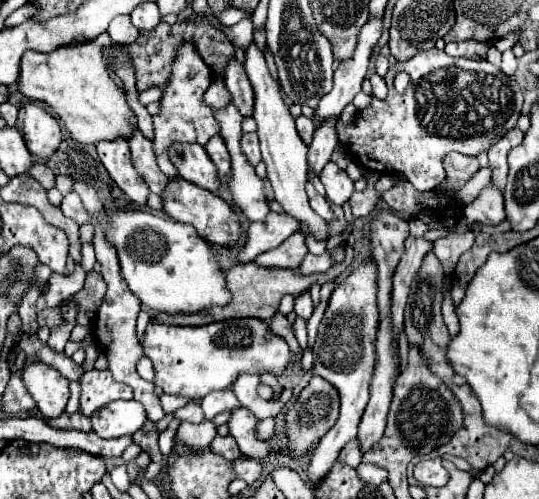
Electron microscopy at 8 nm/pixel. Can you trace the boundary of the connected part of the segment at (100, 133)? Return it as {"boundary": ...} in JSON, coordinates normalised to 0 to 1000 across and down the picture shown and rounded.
{"boundary":[[[191,64],[176,84],[165,84],[158,92],[106,96],[98,104],[50,100],[39,116],[32,180],[50,196],[87,204],[98,216],[98,224],[109,232],[109,240],[121,248],[132,277],[150,289],[176,289],[184,281],[206,281],[206,277],[221,277],[221,273],[239,277],[239,269],[247,265],[247,257],[254,248],[247,224],[239,220],[239,212],[232,204],[232,188],[217,176],[217,168],[202,156],[202,148],[195,140],[195,124],[187,120],[187,104],[184,104],[191,88],[206,88],[206,76],[199,64]]]}

